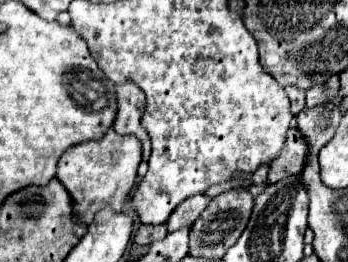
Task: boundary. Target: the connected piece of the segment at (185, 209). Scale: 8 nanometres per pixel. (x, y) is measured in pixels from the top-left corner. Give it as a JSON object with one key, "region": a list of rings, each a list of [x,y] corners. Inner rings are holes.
{"region":[[[206,194],[192,196],[192,198],[184,200],[184,202],[172,212],[172,216],[168,218],[168,222],[166,222],[168,232],[176,232],[176,230],[180,230],[180,228],[184,228],[184,226],[192,226],[192,224],[196,222],[196,218],[204,212],[204,208],[208,206],[208,202],[210,202],[210,198],[208,198]]]}

